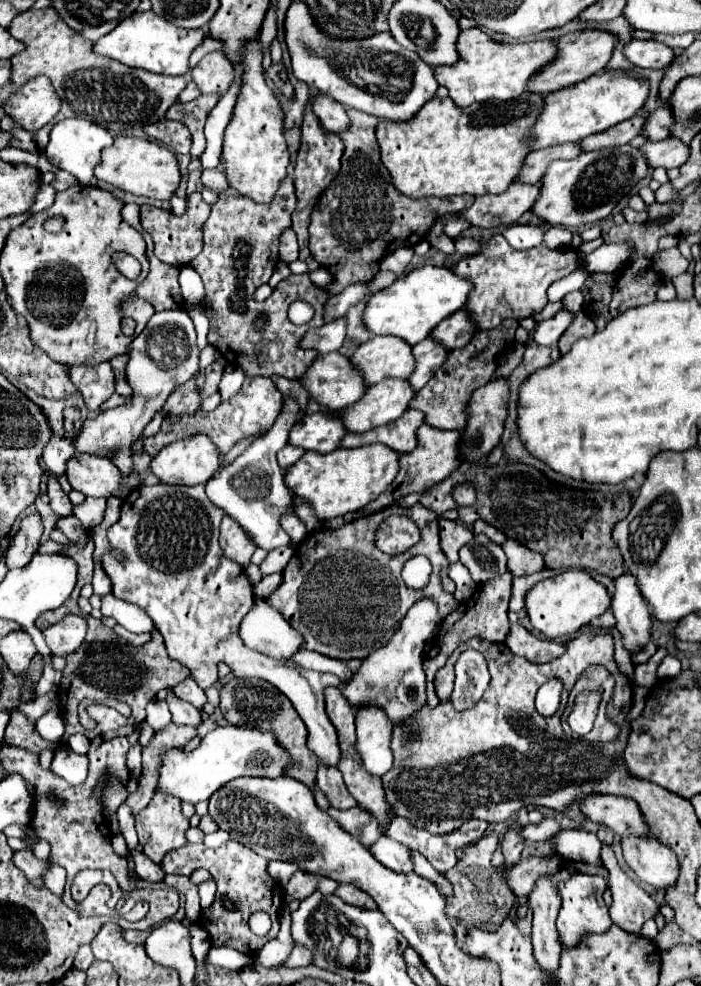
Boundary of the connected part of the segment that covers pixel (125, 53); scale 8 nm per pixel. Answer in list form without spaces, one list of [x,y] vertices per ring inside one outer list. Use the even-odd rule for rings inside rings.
[[[153,11],[133,13],[131,17],[123,19],[111,33],[95,41],[95,51],[103,53],[105,57],[117,59],[129,67],[139,67],[151,73],[163,75],[185,75],[189,71],[189,57],[205,39],[201,29],[181,29],[165,21],[163,17],[155,15]]]

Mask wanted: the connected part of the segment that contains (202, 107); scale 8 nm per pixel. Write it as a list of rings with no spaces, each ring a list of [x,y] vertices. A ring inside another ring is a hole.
[[[199,95],[195,101],[189,103],[175,103],[167,111],[167,119],[181,121],[189,127],[193,135],[193,145],[191,151],[205,151],[205,135],[203,135],[203,125],[209,115],[209,111],[215,107],[219,101],[219,95]]]

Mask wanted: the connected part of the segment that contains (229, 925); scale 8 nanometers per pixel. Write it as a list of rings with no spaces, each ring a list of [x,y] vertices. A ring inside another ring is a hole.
[[[229,841],[227,845],[223,845],[219,849],[209,849],[205,845],[187,843],[185,847],[167,853],[161,867],[166,874],[185,876],[191,876],[199,867],[203,867],[215,877],[215,881],[217,881],[215,901],[211,903],[211,907],[201,909],[201,917],[197,921],[209,933],[211,947],[231,947],[231,949],[237,949],[237,951],[253,957],[263,949],[263,945],[269,939],[277,937],[277,933],[279,933],[279,907],[281,907],[281,895],[283,895],[281,885],[275,883],[267,875],[267,871],[265,871],[267,859],[263,859],[261,855],[251,851],[249,847],[245,847],[237,841]],[[253,911],[267,911],[271,915],[273,927],[265,937],[253,935],[247,927],[247,917]]]

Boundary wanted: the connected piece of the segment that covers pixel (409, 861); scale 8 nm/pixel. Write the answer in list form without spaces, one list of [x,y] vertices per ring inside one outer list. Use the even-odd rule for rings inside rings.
[[[381,837],[375,845],[371,845],[371,853],[389,869],[397,873],[411,873],[413,871],[413,851],[397,841]]]

